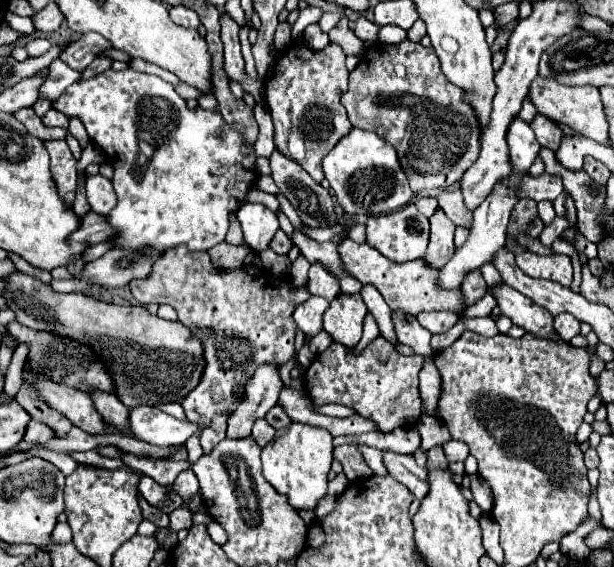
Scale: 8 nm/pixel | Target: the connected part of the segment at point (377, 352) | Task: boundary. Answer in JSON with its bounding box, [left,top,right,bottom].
[305,336,423,432]

